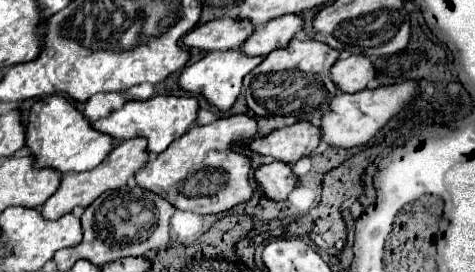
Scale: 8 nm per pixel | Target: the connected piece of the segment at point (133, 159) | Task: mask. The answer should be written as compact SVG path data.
M144 138L124 140L124 142L116 144L116 148L108 154L108 160L104 160L104 164L98 164L94 170L88 170L88 172L68 172L68 174L64 174L62 176L62 182L60 182L60 188L42 206L44 218L56 220L56 218L72 212L76 206L82 206L82 208L90 206L106 190L118 190L118 188L126 186L128 180L134 178L136 172L150 160L150 154L148 154L148 148L146 146L148 146L148 140L144 140Z

